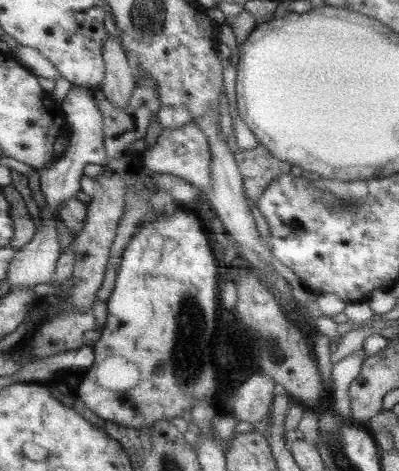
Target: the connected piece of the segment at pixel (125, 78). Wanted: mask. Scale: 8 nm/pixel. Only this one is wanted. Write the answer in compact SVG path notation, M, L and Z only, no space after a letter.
M105 32L102 57L105 63L105 76L98 94L113 106L125 108L136 82L135 67L131 65L130 58L120 41L117 38L111 39L107 32Z

